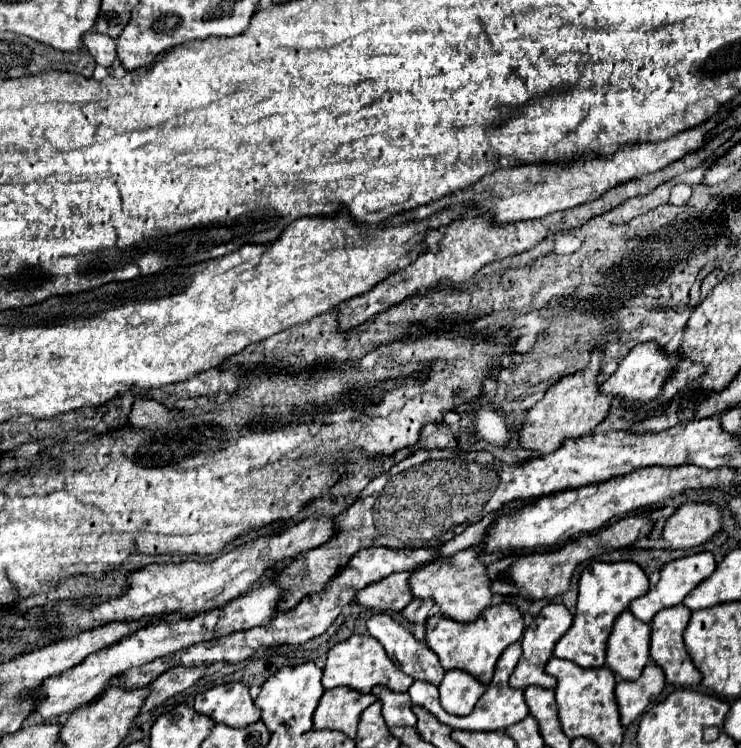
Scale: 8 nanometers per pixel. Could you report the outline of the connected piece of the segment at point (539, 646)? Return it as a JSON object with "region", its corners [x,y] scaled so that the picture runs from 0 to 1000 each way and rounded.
{"region":[[[738,807],[730,818],[727,818],[727,824],[722,824],[722,829],[717,832],[717,837],[711,837],[709,840],[709,848],[706,848],[706,853],[703,853],[703,864],[706,864],[706,874],[703,874],[703,882],[700,882],[700,888],[698,888],[698,893],[695,893],[695,898],[690,901],[690,906],[687,906],[687,914],[690,914],[690,920],[703,920],[703,922],[709,922],[711,917],[735,917],[735,920],[749,920],[752,917],[752,906],[746,906],[746,904],[741,904],[738,898],[735,898],[735,888],[741,885],[741,880],[746,877],[746,864],[752,861],[752,856],[768,842],[768,837],[771,837],[771,832],[773,832],[773,824],[771,824],[771,818],[760,810],[760,807]]]}

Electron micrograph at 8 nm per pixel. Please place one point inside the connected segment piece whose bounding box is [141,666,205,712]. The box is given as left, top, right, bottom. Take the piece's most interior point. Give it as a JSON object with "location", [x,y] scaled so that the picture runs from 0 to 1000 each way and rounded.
{"location":[242,906]}

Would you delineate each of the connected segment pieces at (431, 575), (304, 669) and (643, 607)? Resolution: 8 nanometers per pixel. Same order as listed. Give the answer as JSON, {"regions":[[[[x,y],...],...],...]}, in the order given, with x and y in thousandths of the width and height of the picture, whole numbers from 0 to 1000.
{"regions":[[[[633,733],[622,735],[614,743],[603,749],[590,749],[582,751],[579,757],[571,757],[557,765],[552,781],[557,789],[560,799],[584,799],[595,818],[617,832],[638,832],[655,813],[663,810],[665,805],[665,791],[663,791],[663,778],[665,773],[657,765],[657,754],[649,749],[652,733]]],[[[412,885],[404,890],[385,890],[374,901],[368,901],[352,920],[352,928],[347,930],[344,941],[352,949],[352,963],[358,971],[371,979],[374,971],[397,967],[404,969],[405,977],[414,979],[422,972],[422,952],[430,941],[430,933],[436,930],[439,920],[433,914],[433,893],[428,893],[422,885]]],[[[943,738],[943,741],[933,741],[933,743],[922,743],[922,746],[914,746],[914,749],[906,749],[903,754],[895,757],[892,762],[892,773],[887,778],[884,786],[879,786],[870,797],[865,797],[862,802],[854,802],[849,816],[868,832],[879,832],[881,824],[895,816],[895,813],[903,813],[903,810],[914,810],[922,805],[922,799],[941,783],[946,781],[951,773],[957,773],[965,762],[965,746],[960,738]]]]}

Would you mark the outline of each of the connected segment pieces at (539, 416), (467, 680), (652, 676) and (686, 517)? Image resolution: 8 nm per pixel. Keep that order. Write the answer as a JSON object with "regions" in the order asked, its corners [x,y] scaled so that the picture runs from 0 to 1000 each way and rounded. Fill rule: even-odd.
{"regions":[[[[808,465],[800,468],[798,484],[787,495],[760,503],[735,524],[735,529],[709,556],[709,567],[700,575],[703,599],[719,602],[727,607],[744,607],[754,599],[754,594],[762,586],[781,586],[787,580],[795,580],[795,578],[800,578],[800,572],[806,567],[814,564],[814,559],[822,551],[827,529],[808,527],[808,516],[803,508],[808,500],[811,481],[814,481],[814,468],[808,468]]],[[[603,896],[598,912],[592,914],[592,925],[595,944],[606,955],[630,957],[638,952],[644,936],[655,925],[655,917],[625,896]]],[[[873,888],[868,901],[854,909],[838,909],[830,920],[838,968],[849,971],[897,920],[897,898],[887,888]]],[[[927,671],[919,679],[914,679],[914,684],[900,695],[897,706],[895,706],[895,719],[903,725],[903,733],[914,735],[914,733],[935,733],[935,730],[946,730],[954,722],[960,722],[976,701],[976,682],[968,679],[965,674],[957,671]]]]}

